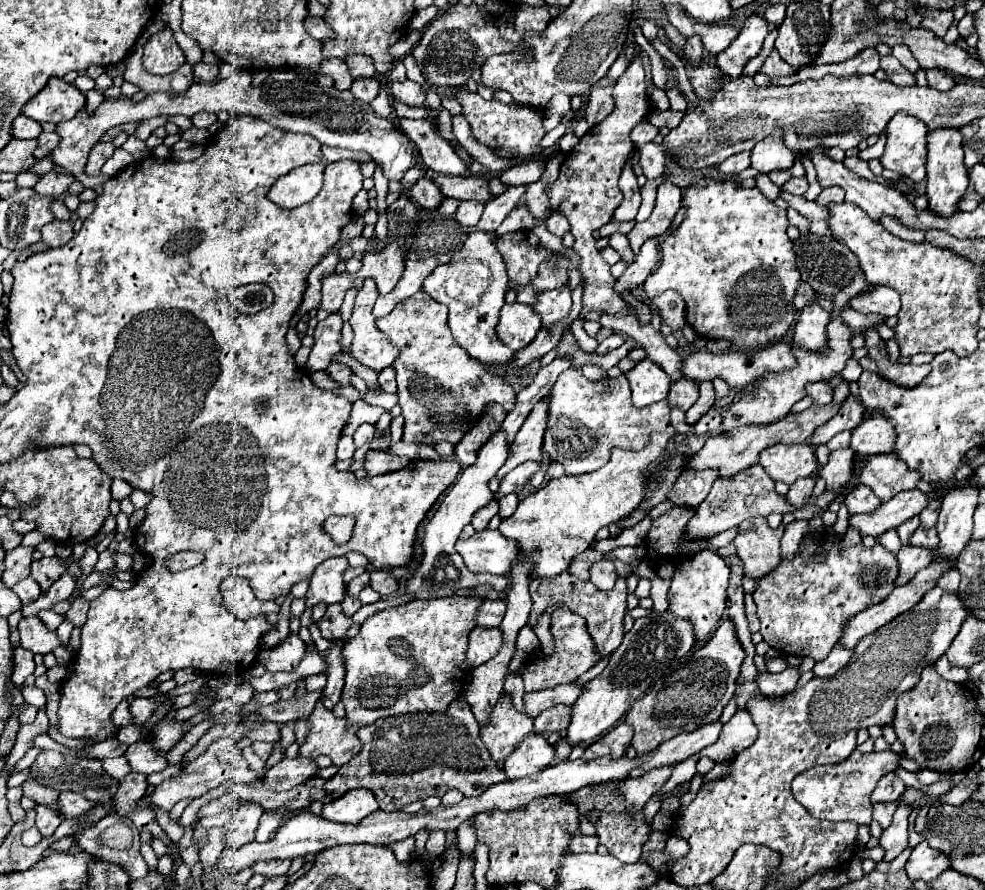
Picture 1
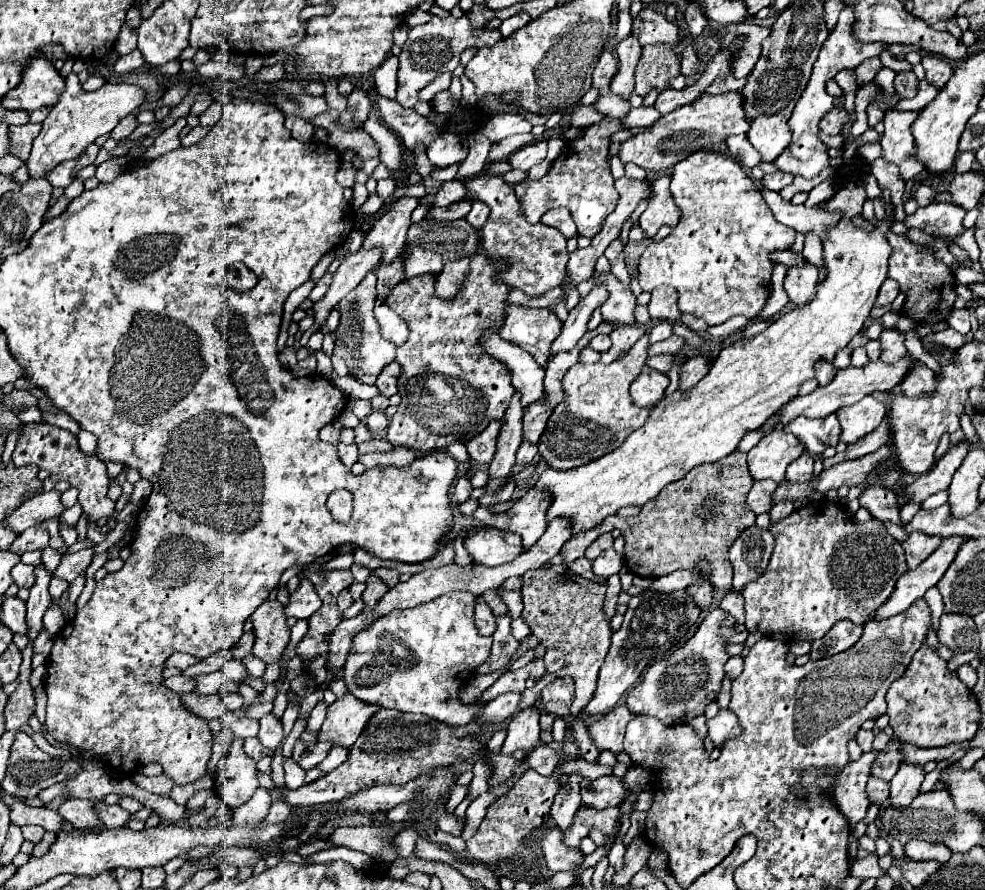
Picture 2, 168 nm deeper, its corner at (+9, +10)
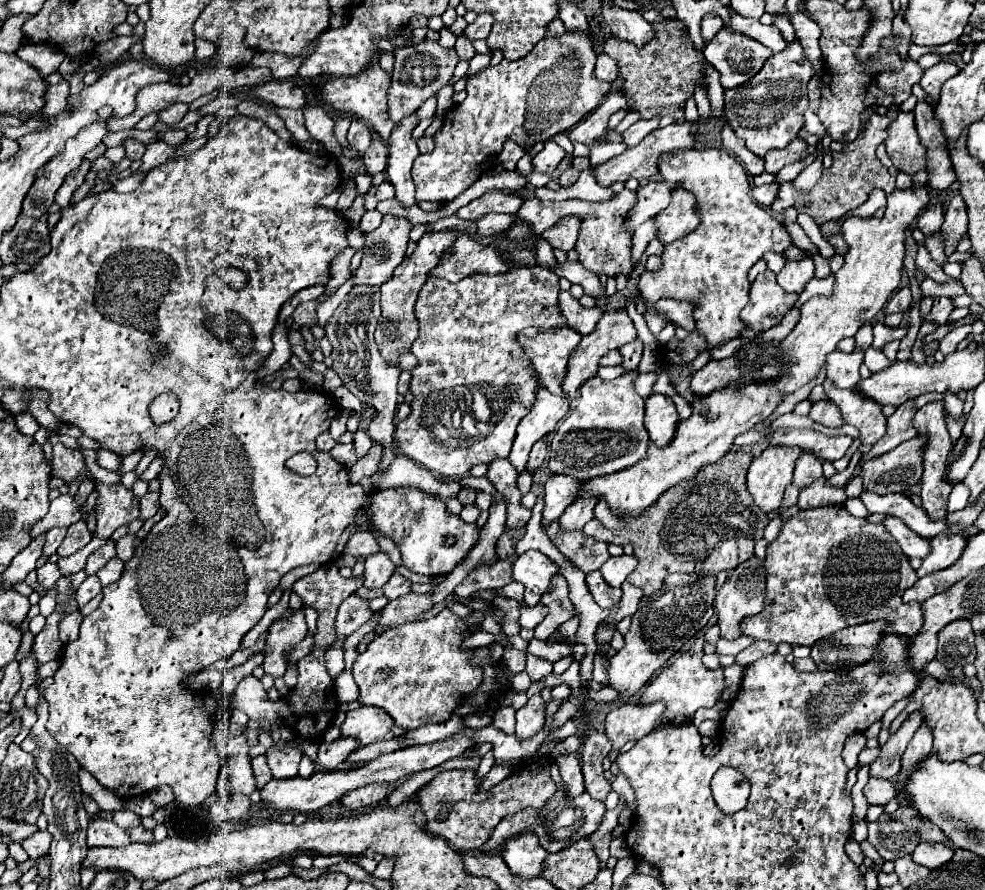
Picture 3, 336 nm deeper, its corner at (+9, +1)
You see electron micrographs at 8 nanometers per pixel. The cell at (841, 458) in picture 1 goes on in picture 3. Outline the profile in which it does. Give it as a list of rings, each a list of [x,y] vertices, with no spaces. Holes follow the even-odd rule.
[[[912,401],[902,403],[894,415],[888,417],[888,429],[884,433],[884,437],[872,447],[872,451],[868,455],[862,455],[862,461],[868,461],[876,455],[884,455],[888,451],[892,451],[894,447],[898,447],[900,443],[914,439],[918,435],[916,427],[914,427],[914,415],[916,415],[918,407],[912,405]]]

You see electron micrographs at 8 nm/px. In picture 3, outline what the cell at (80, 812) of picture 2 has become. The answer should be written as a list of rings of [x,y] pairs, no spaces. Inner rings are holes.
[[[90,819],[88,825],[88,847],[126,847],[130,845],[130,835],[116,823],[106,819]]]

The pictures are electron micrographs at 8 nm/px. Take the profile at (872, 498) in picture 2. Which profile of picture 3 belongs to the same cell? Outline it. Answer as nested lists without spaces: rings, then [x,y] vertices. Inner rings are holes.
[[[886,517],[884,525],[892,533],[892,537],[900,543],[902,551],[908,557],[924,559],[930,553],[930,539],[918,537],[918,533],[914,533],[912,529],[906,529],[906,525],[902,521],[898,521],[896,517]]]

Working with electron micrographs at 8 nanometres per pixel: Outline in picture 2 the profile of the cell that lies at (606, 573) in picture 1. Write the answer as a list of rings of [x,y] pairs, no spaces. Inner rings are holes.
[[[610,548],[610,550],[602,552],[602,554],[594,560],[592,570],[594,570],[596,576],[600,576],[600,578],[608,578],[608,576],[612,576],[612,574],[618,574],[622,566],[624,566],[624,562],[622,562],[620,554],[616,554],[614,548]]]

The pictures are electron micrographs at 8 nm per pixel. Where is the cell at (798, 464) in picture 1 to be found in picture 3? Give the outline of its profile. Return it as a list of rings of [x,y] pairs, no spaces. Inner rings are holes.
[[[766,447],[748,469],[748,491],[756,505],[770,513],[782,505],[784,489],[792,483],[794,463],[800,457],[798,447]]]

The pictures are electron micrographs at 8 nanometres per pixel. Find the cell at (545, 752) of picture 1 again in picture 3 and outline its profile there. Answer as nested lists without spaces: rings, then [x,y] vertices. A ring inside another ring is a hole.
[[[534,695],[528,703],[516,711],[516,735],[518,739],[528,739],[536,731],[540,731],[546,723],[544,715],[544,699],[542,695]]]

